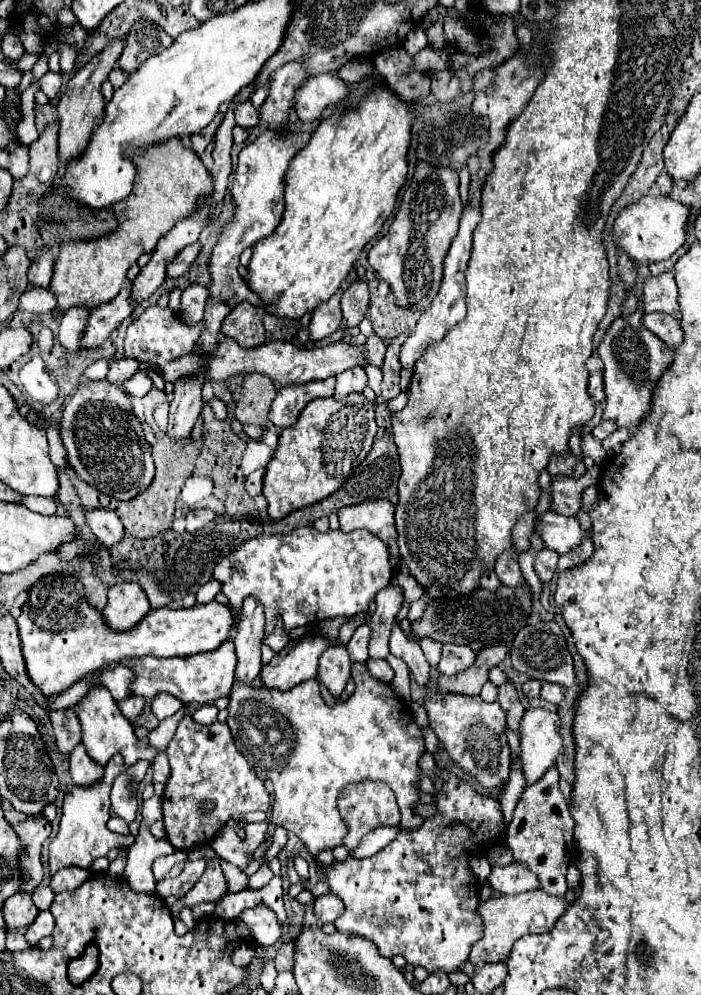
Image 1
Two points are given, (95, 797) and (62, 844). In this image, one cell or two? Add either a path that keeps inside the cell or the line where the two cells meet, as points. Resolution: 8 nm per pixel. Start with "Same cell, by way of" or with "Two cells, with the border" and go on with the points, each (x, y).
Same cell, by way of (74, 821)

